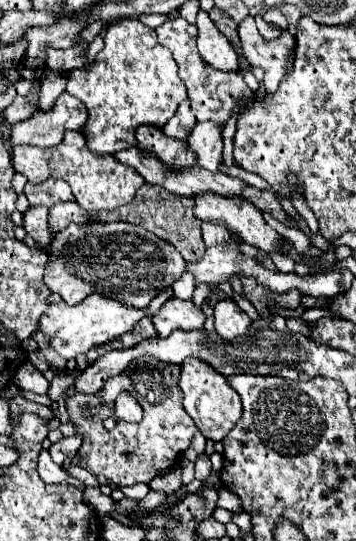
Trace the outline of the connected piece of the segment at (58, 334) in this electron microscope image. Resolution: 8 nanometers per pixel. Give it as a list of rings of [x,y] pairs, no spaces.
[[[92,294],[76,306],[68,306],[66,302],[50,304],[50,308],[38,320],[38,330],[50,338],[50,348],[54,352],[70,360],[76,358],[78,354],[86,354],[92,346],[102,346],[112,338],[118,338],[120,334],[132,330],[132,326],[142,316],[146,316],[144,310],[124,306],[112,298],[104,298],[102,294]]]

